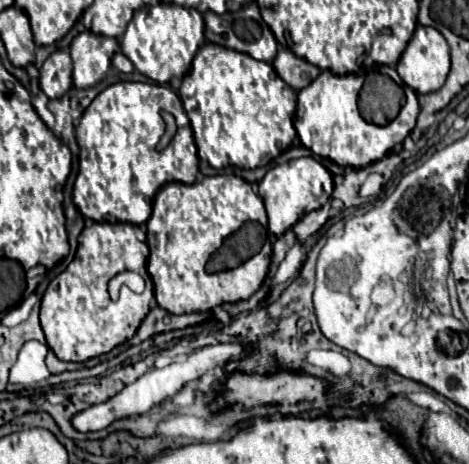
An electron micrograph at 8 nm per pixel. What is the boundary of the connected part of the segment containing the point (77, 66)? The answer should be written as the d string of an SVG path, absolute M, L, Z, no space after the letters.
M84 31L74 37L70 45L70 55L74 61L74 85L84 89L96 85L108 71L112 55L120 49L114 37L96 35L92 31Z

